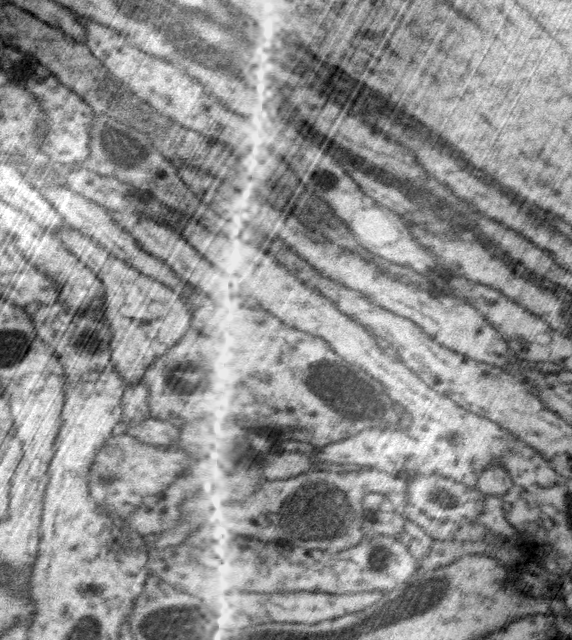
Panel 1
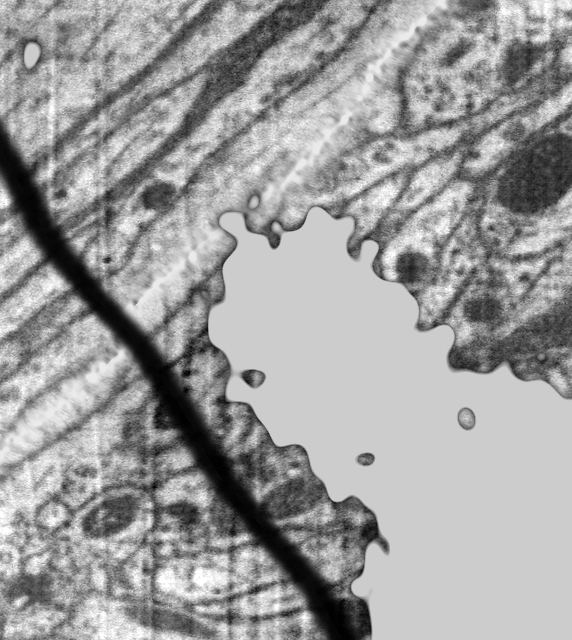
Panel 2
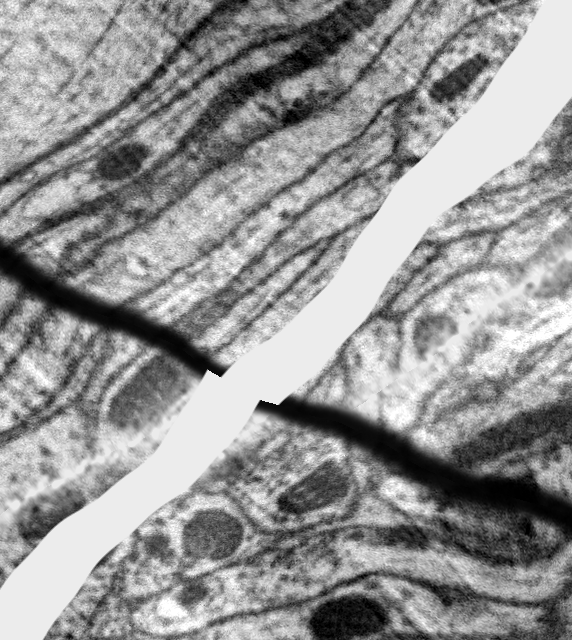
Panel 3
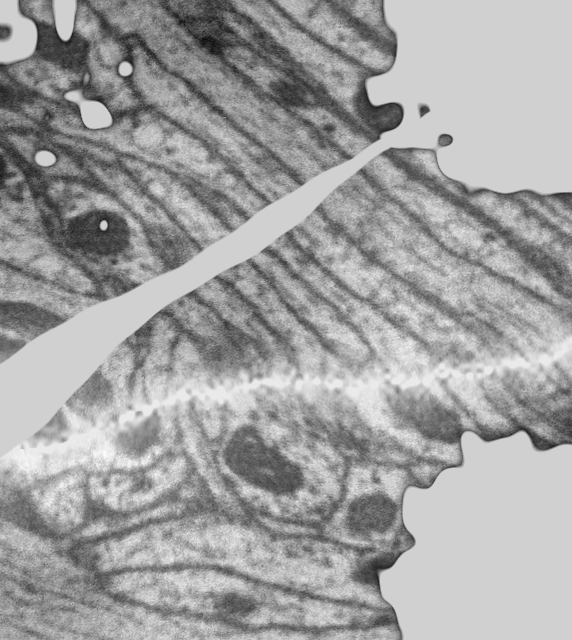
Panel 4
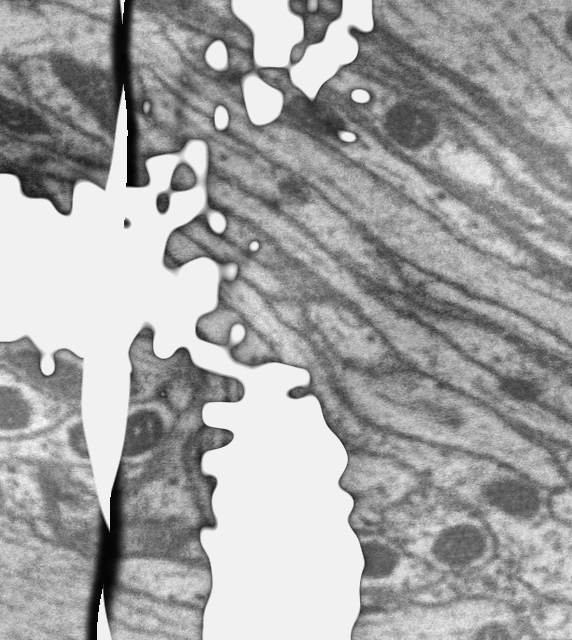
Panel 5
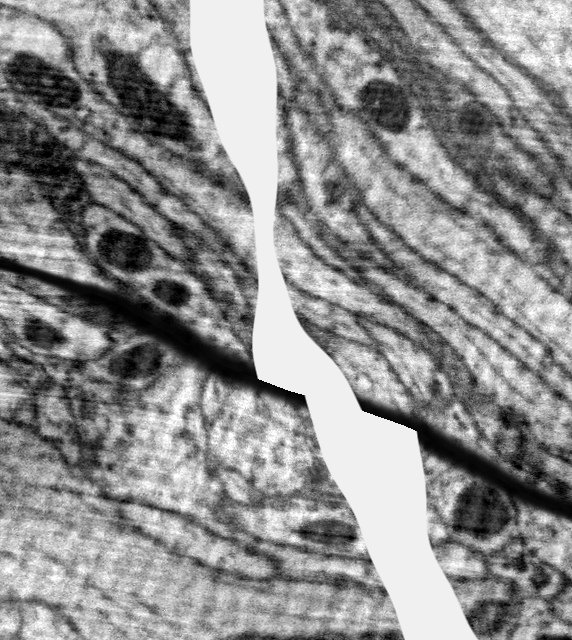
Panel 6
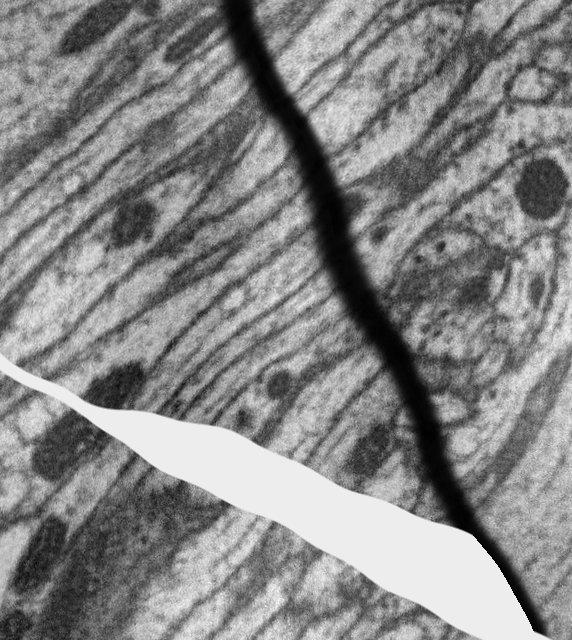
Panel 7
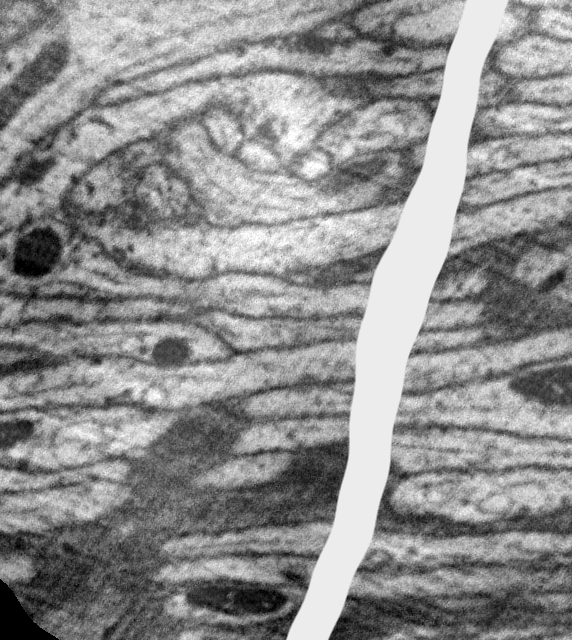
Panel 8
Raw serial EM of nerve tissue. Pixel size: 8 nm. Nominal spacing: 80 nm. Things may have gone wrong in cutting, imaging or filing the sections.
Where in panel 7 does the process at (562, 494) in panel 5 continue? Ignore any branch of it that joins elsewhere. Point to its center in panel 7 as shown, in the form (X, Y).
(529, 83)

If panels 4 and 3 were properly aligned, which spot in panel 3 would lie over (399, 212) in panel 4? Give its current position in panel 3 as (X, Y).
(100, 247)

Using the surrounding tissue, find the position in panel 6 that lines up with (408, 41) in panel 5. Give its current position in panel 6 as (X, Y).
(486, 34)

